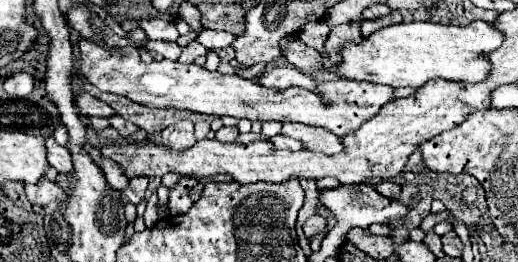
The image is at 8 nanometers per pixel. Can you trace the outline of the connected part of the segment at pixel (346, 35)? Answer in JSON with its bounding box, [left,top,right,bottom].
[324,21,362,63]

